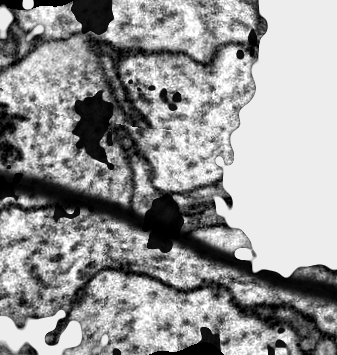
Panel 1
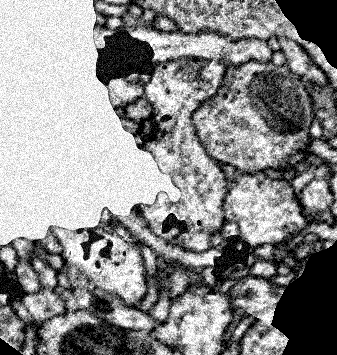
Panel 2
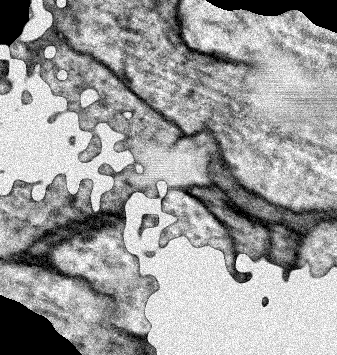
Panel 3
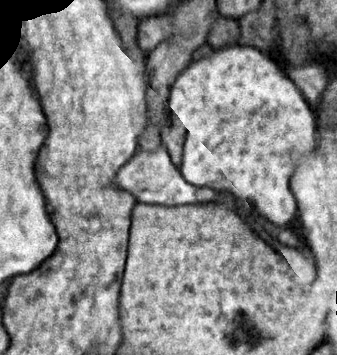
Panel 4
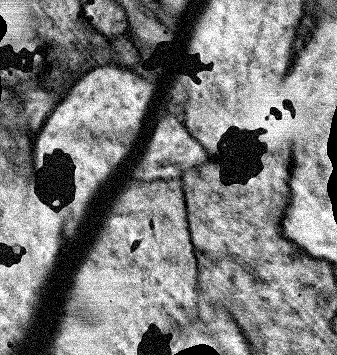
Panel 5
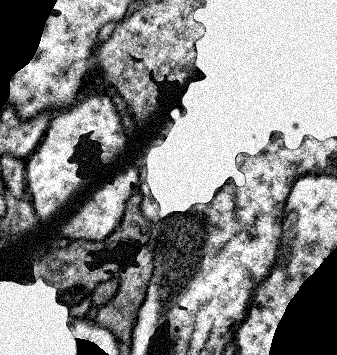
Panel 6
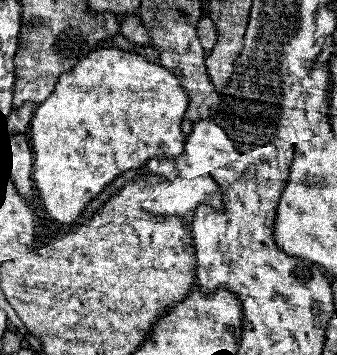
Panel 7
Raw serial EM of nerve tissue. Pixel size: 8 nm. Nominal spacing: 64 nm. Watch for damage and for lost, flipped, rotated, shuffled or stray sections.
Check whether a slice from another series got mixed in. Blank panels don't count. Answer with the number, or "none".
2

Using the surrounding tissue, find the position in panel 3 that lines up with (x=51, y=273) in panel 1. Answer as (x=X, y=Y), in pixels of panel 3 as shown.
(x=145, y=20)

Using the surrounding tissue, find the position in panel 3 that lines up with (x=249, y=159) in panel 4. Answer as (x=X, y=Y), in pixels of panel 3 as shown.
(x=127, y=258)

